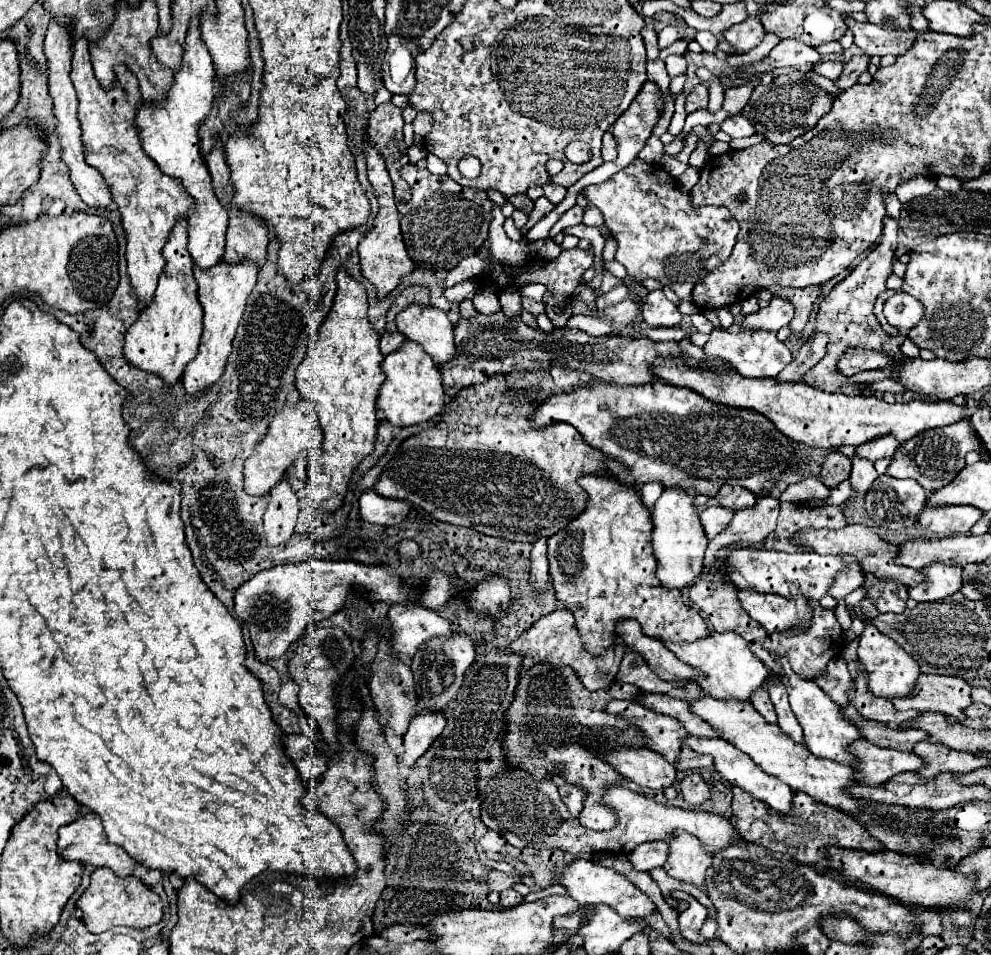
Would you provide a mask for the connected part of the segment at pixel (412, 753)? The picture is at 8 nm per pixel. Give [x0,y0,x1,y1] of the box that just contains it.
[402,710,446,766]

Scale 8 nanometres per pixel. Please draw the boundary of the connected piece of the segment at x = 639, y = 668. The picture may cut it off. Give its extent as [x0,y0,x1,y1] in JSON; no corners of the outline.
[616,650,702,700]

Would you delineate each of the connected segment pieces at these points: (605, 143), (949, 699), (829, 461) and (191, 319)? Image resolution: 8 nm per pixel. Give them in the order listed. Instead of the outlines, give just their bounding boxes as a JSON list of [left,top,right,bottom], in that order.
[[602,132,618,160],[892,674,972,720],[820,452,850,488],[124,218,202,384]]

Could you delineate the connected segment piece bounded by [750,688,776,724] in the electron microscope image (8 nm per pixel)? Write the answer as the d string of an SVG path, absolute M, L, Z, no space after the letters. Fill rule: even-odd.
M764 688L754 690L752 696L750 696L750 704L764 716L766 722L770 722L770 724L776 722L776 710L772 706L772 700L768 696L768 690L764 690Z

